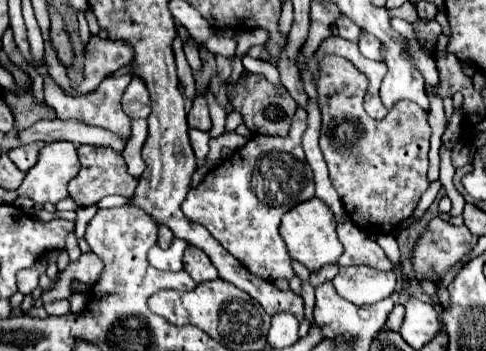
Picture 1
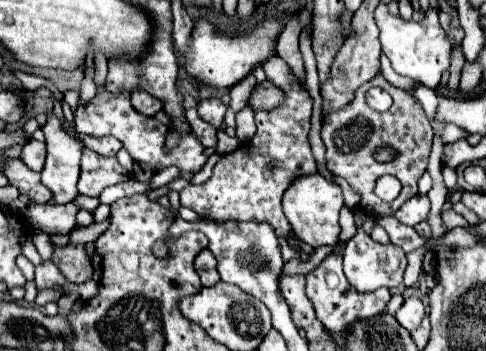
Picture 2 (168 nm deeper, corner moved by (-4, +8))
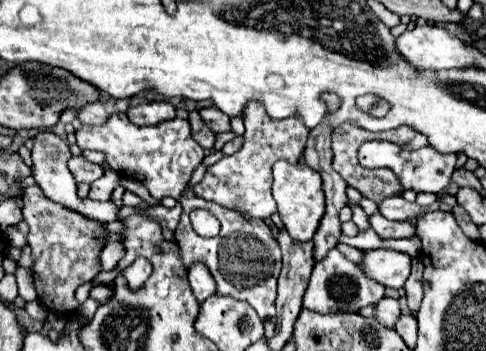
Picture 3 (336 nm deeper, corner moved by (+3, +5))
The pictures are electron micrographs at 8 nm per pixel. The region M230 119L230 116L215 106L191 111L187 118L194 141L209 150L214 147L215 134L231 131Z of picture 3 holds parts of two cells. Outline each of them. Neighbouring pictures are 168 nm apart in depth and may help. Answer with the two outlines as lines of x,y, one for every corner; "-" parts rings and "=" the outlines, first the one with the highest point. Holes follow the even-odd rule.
204,107
198,110
198,114
200,114
205,125
215,134
231,131
231,117
220,111
218,107
=
191,111
187,120
189,121
194,141
198,142
204,149
212,149
215,143
215,133
205,125
198,111

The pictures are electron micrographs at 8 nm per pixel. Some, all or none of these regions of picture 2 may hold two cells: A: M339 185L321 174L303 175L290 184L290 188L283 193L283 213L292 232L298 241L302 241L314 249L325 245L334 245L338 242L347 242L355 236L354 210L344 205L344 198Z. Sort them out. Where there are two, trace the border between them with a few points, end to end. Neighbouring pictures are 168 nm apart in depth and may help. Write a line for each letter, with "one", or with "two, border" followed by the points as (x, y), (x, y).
A: two, border (343, 204), (339, 210), (338, 218), (338, 237), (341, 241)

